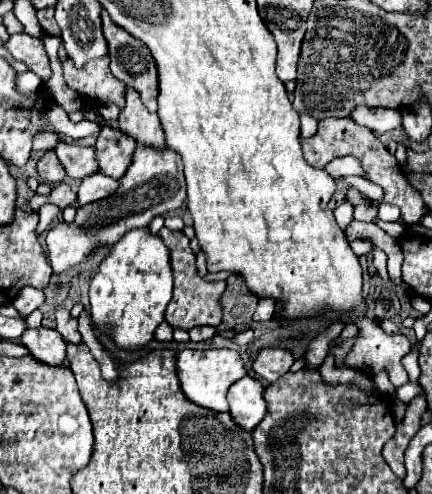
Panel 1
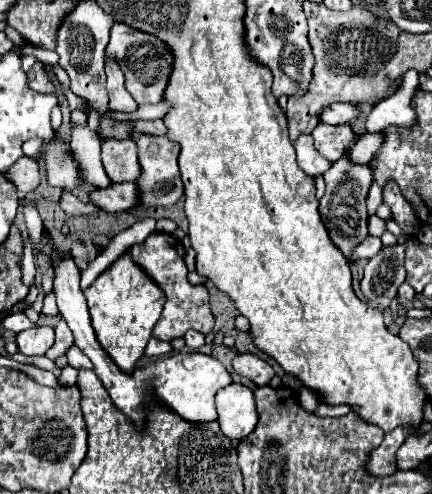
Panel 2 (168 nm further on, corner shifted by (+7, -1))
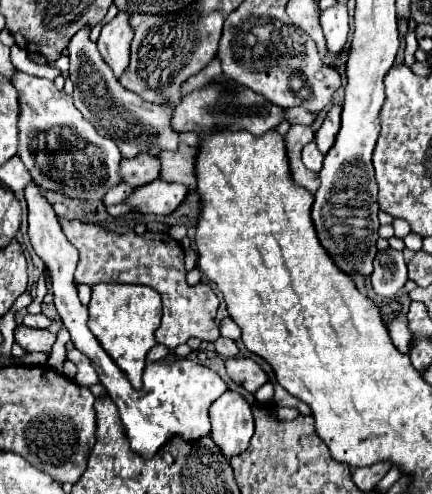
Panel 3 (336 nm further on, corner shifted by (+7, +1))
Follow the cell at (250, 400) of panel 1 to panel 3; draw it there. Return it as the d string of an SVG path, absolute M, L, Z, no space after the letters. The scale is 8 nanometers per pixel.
M233 390L221 394L209 408L211 438L227 458L241 454L253 436L253 414L249 402Z

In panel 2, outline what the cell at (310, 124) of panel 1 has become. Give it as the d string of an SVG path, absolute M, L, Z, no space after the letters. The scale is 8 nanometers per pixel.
M301 136L295 140L295 150L297 150L297 162L299 166L309 174L309 176L321 176L331 162L325 160L321 154L315 152L313 138L311 136Z

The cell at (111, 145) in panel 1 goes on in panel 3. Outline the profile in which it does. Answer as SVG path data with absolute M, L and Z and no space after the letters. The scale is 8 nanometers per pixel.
M139 154L135 158L123 158L119 164L119 176L129 186L143 186L159 178L159 162L151 154Z

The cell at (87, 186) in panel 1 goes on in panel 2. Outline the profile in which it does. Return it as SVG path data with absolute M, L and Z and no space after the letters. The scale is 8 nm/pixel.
M135 182L113 184L105 190L99 188L99 190L91 192L91 198L97 206L101 206L107 212L125 212L125 210L139 206L139 202L141 202Z

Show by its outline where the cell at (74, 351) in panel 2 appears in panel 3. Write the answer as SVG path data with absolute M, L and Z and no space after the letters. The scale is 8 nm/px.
M73 348L73 350L67 352L66 358L77 366L77 376L75 376L75 380L77 380L81 386L97 384L97 372L93 370L93 364L89 362L89 358L87 358L83 352L79 352L77 348Z

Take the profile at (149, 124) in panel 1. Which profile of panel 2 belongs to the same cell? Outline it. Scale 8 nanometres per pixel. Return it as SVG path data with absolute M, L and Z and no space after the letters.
M115 58L105 60L105 72L107 72L107 92L109 92L109 104L115 112L135 112L137 102L131 98L131 94L123 86L123 72Z

